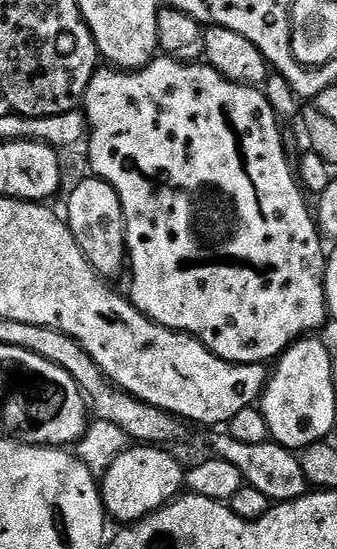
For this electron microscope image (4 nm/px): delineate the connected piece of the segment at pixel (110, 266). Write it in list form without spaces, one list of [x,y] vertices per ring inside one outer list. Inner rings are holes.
[[[94,175],[88,178],[88,181],[81,182],[72,191],[71,198],[67,201],[65,220],[81,251],[87,256],[87,262],[100,277],[112,279],[111,277],[117,276],[122,269],[124,272],[125,262],[129,257],[127,220],[115,188]]]

